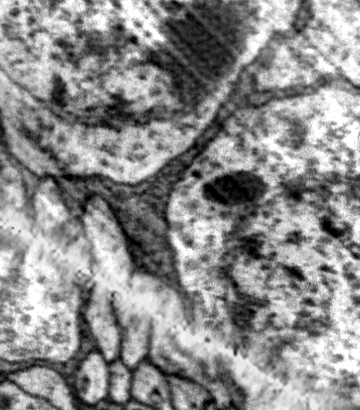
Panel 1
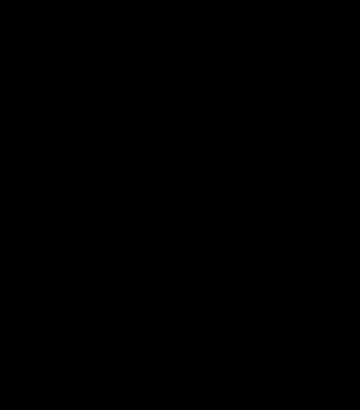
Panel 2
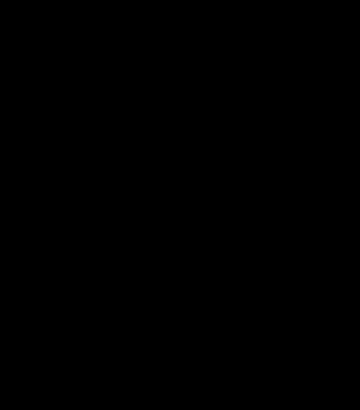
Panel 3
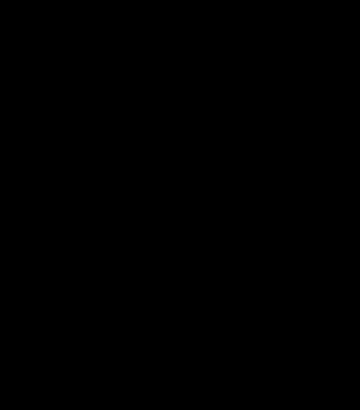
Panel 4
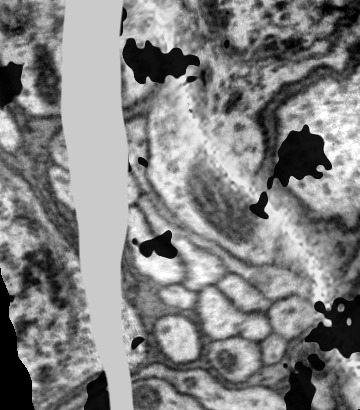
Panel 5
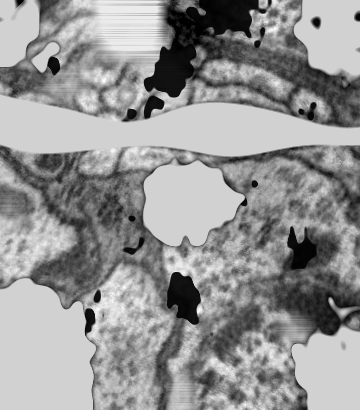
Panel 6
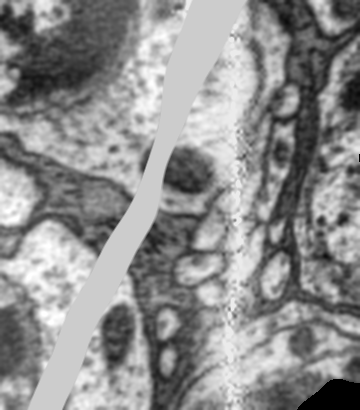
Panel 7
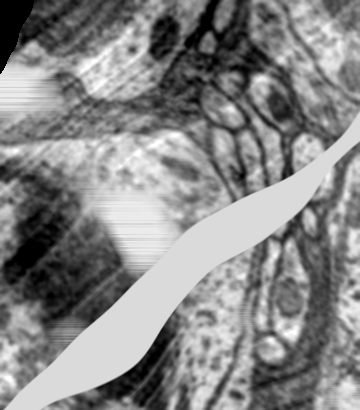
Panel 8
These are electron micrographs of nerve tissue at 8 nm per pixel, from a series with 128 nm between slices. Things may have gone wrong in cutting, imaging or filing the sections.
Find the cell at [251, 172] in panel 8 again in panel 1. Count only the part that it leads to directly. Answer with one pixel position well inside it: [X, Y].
[191, 401]

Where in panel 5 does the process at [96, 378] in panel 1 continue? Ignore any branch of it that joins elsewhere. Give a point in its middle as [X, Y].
[176, 336]

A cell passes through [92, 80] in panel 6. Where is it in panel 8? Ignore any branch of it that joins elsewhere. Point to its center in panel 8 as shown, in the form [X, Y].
[270, 95]

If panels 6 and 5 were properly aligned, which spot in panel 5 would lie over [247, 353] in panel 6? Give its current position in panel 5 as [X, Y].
[281, 37]

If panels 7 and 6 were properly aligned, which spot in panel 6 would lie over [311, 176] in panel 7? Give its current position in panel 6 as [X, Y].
[268, 41]

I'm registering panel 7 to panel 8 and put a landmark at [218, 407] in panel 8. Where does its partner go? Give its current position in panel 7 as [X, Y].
[265, 8]

